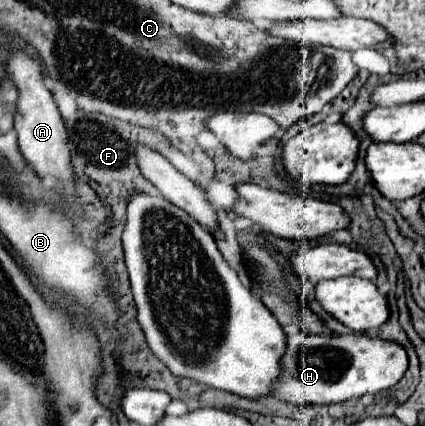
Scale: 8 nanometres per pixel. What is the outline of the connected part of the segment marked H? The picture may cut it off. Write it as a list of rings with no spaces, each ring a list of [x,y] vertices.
[[[301,330],[287,338],[283,376],[275,392],[279,398],[293,404],[345,402],[395,386],[403,378],[407,366],[409,358],[401,344],[365,334],[341,334],[333,338],[307,336]]]

